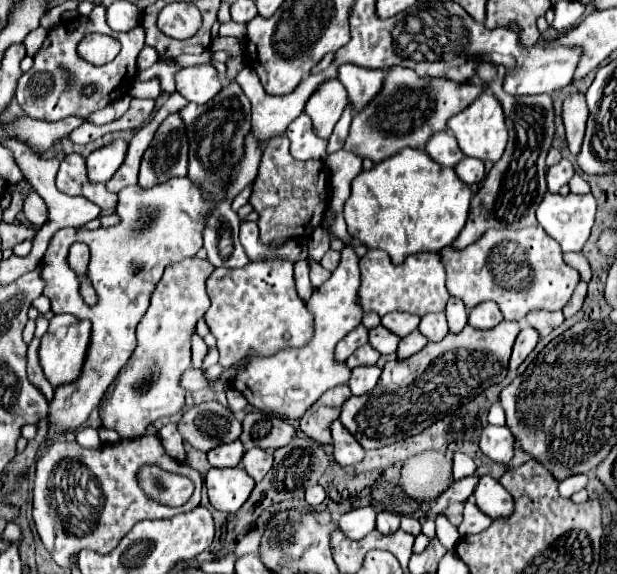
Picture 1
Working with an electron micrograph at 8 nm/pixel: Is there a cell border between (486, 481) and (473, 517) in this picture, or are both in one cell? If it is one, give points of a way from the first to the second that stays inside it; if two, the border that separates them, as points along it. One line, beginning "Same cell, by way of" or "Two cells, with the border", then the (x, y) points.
Two cells, with the border (472, 497), (473, 500), (475, 500), (476, 505), (478, 505), (478, 507), (486, 515), (488, 515), (488, 517), (491, 517), (493, 520)

